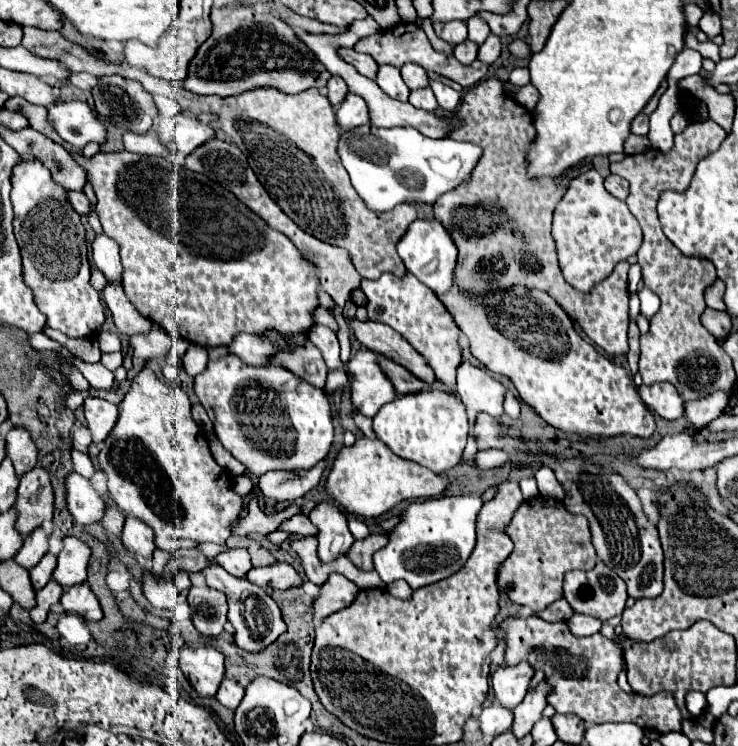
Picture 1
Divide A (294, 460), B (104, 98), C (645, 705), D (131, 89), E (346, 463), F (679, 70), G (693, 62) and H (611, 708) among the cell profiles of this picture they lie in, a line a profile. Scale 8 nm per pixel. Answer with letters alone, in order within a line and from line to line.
A
B D
C H
E
F G

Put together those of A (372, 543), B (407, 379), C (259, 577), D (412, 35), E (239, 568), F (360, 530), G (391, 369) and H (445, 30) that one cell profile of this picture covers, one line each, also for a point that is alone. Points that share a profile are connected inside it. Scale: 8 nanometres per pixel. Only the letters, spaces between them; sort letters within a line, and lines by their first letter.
A
B G
C
D
E
F
H

